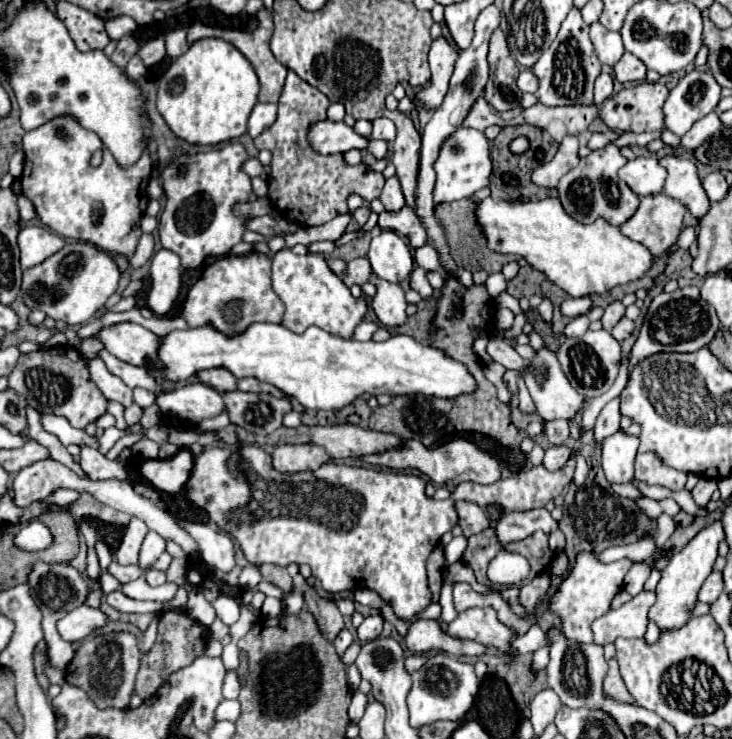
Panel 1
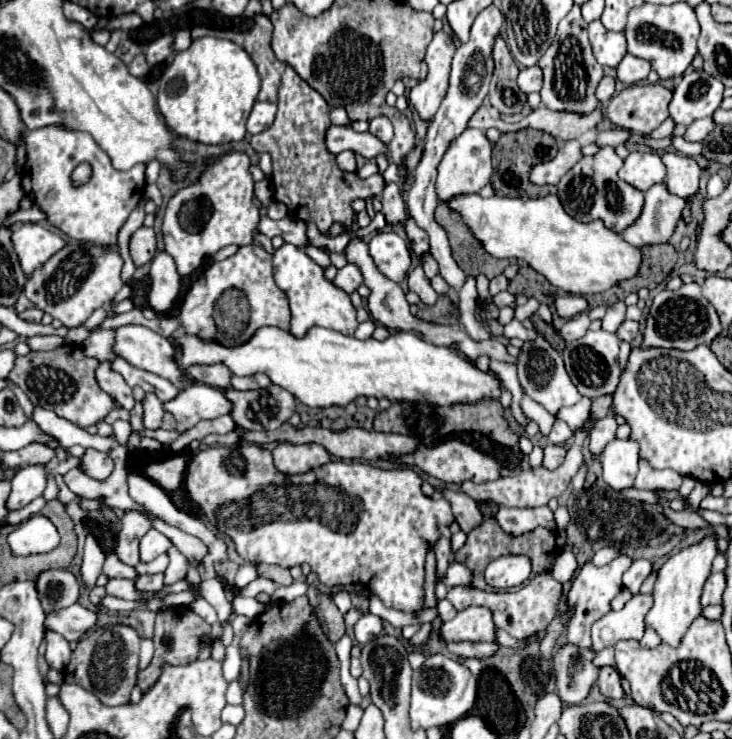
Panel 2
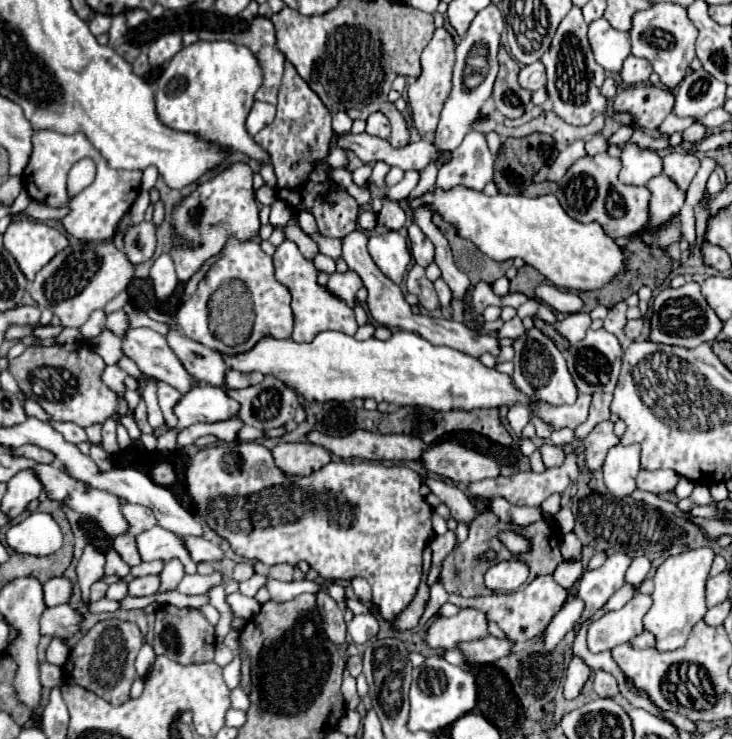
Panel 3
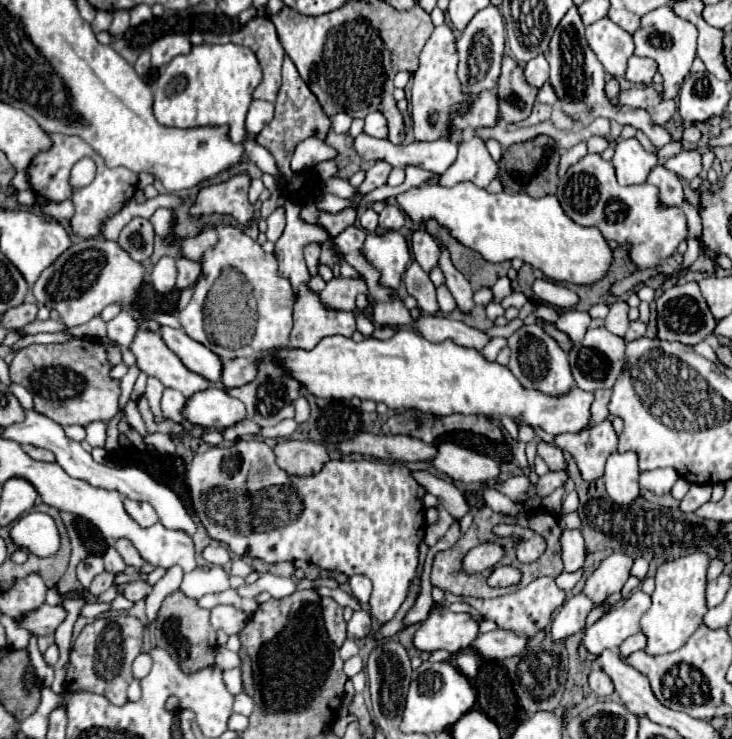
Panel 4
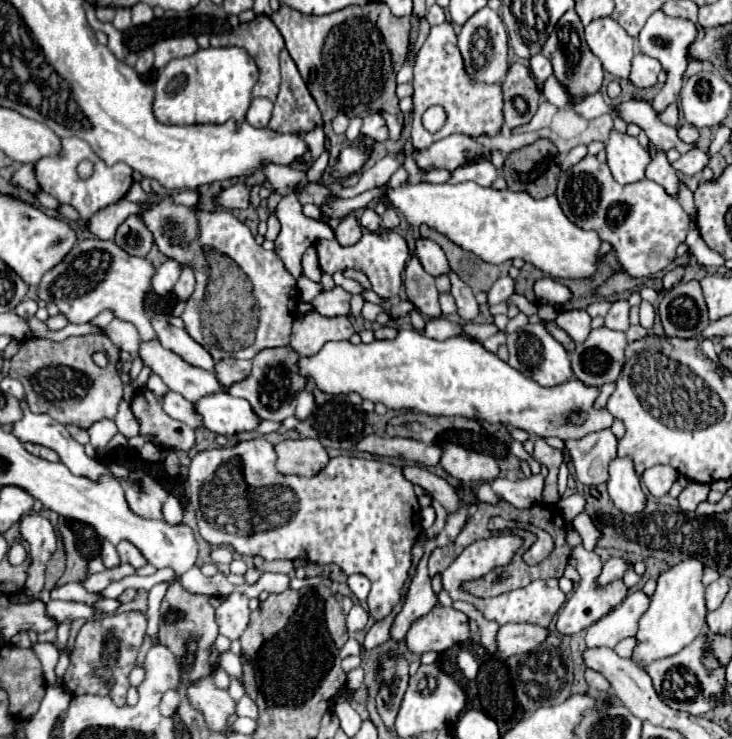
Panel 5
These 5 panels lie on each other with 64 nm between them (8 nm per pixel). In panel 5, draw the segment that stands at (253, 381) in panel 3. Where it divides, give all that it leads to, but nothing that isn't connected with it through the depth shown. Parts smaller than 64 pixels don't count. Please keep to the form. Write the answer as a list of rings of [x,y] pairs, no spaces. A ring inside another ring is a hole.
[[[220,360],[216,364],[216,376],[222,386],[230,388],[236,382],[242,382],[252,372],[252,360]]]

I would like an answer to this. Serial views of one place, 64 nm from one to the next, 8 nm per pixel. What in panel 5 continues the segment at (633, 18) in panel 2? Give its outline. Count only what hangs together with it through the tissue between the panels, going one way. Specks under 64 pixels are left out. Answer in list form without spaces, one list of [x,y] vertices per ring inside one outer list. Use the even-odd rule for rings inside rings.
[[[662,10],[654,12],[654,14],[646,20],[644,28],[640,30],[640,34],[638,34],[640,52],[646,54],[646,56],[656,58],[656,60],[662,64],[662,70],[666,72],[666,84],[664,84],[664,88],[658,92],[658,96],[652,100],[652,108],[654,108],[656,112],[662,112],[668,104],[678,102],[682,78],[684,78],[686,68],[688,68],[688,62],[690,62],[688,48],[690,48],[690,44],[692,44],[694,40],[696,40],[696,26],[694,26],[690,20],[670,18],[670,16],[664,14]]]

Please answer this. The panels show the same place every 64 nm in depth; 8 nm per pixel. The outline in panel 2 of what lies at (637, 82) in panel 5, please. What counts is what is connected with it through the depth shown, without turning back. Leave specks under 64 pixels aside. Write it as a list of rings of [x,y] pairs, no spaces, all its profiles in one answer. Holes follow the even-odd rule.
[[[626,54],[622,58],[622,62],[618,64],[616,72],[618,72],[618,80],[620,82],[624,82],[624,84],[636,84],[636,82],[646,80],[646,76],[650,72],[650,64],[646,60],[642,60],[642,58]]]

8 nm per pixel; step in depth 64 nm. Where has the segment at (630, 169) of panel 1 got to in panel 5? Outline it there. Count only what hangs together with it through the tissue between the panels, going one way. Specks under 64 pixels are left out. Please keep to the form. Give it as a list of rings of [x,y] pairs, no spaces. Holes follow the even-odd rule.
[[[612,130],[606,142],[606,154],[612,176],[620,184],[632,184],[642,180],[646,166],[652,162],[652,156],[640,146],[638,138],[620,134],[616,130]]]

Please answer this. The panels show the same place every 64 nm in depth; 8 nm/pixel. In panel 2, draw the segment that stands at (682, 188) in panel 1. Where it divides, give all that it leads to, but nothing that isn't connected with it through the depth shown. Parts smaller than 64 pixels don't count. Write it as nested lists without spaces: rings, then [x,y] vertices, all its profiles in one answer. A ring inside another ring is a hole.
[[[674,152],[664,154],[662,160],[668,168],[668,176],[666,176],[668,192],[672,192],[684,200],[696,198],[700,192],[700,186],[698,186],[700,168],[698,168],[696,160],[682,156],[682,154],[674,154]]]

